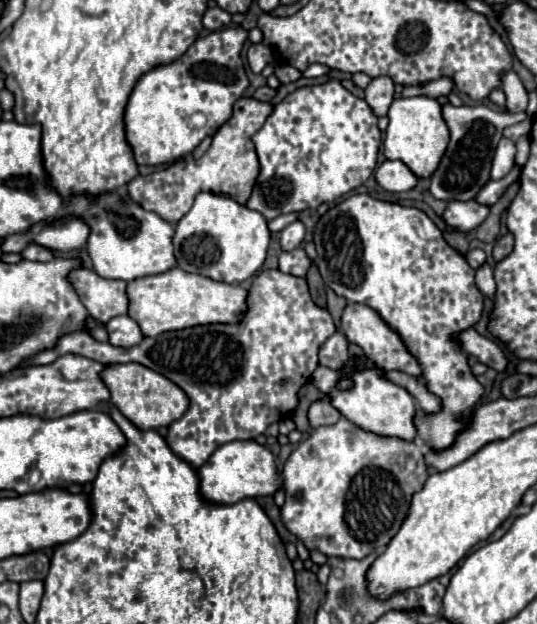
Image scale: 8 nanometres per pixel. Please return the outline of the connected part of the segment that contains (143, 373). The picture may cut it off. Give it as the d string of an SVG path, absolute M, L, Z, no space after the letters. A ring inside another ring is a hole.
M108 364L104 366L100 378L110 390L110 404L140 430L170 426L188 410L188 396L174 382L142 364Z

